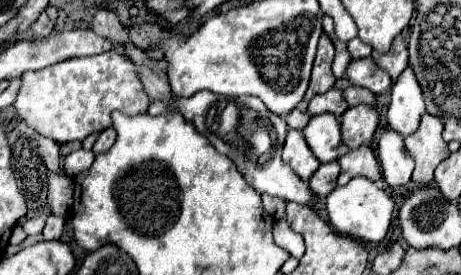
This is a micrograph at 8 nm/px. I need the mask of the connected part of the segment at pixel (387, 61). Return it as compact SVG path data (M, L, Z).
M396 36L388 52L372 52L372 58L376 60L376 64L380 64L380 68L384 68L392 76L392 80L396 80L396 76L400 76L400 72L408 66L408 48L404 38Z

